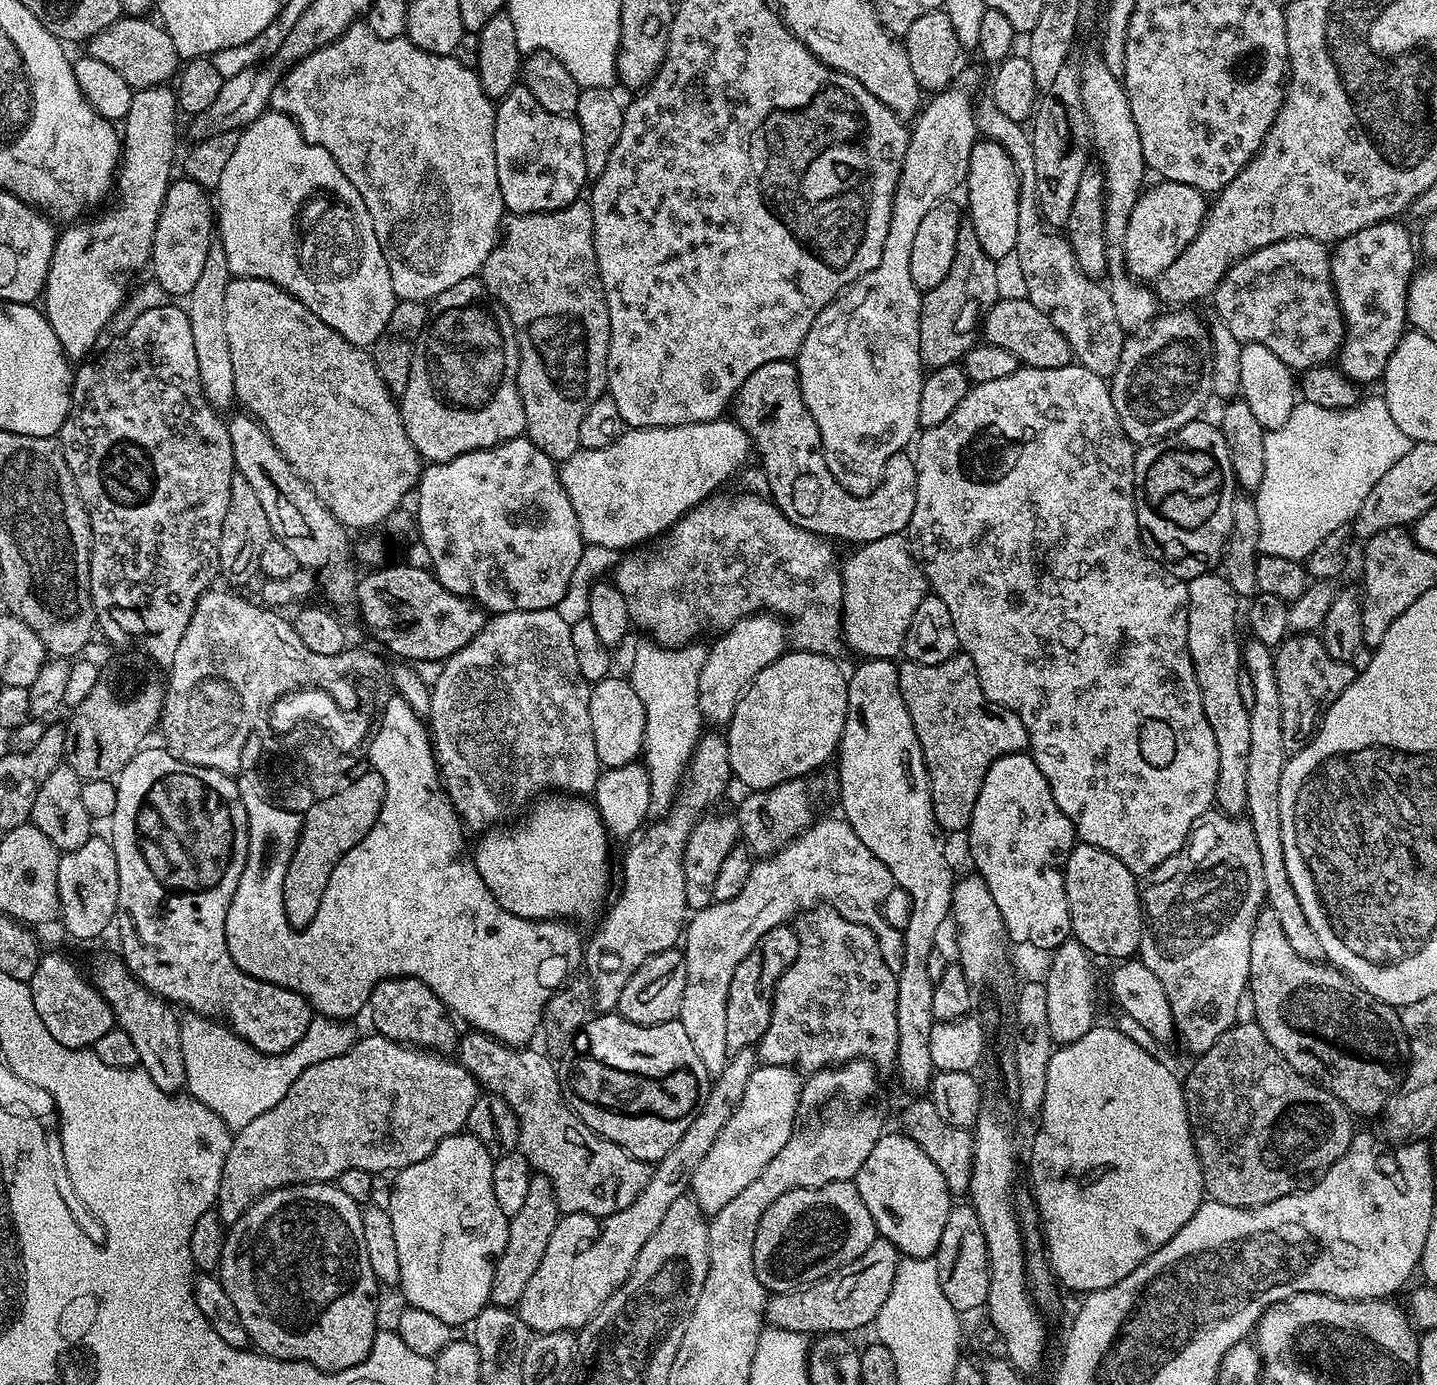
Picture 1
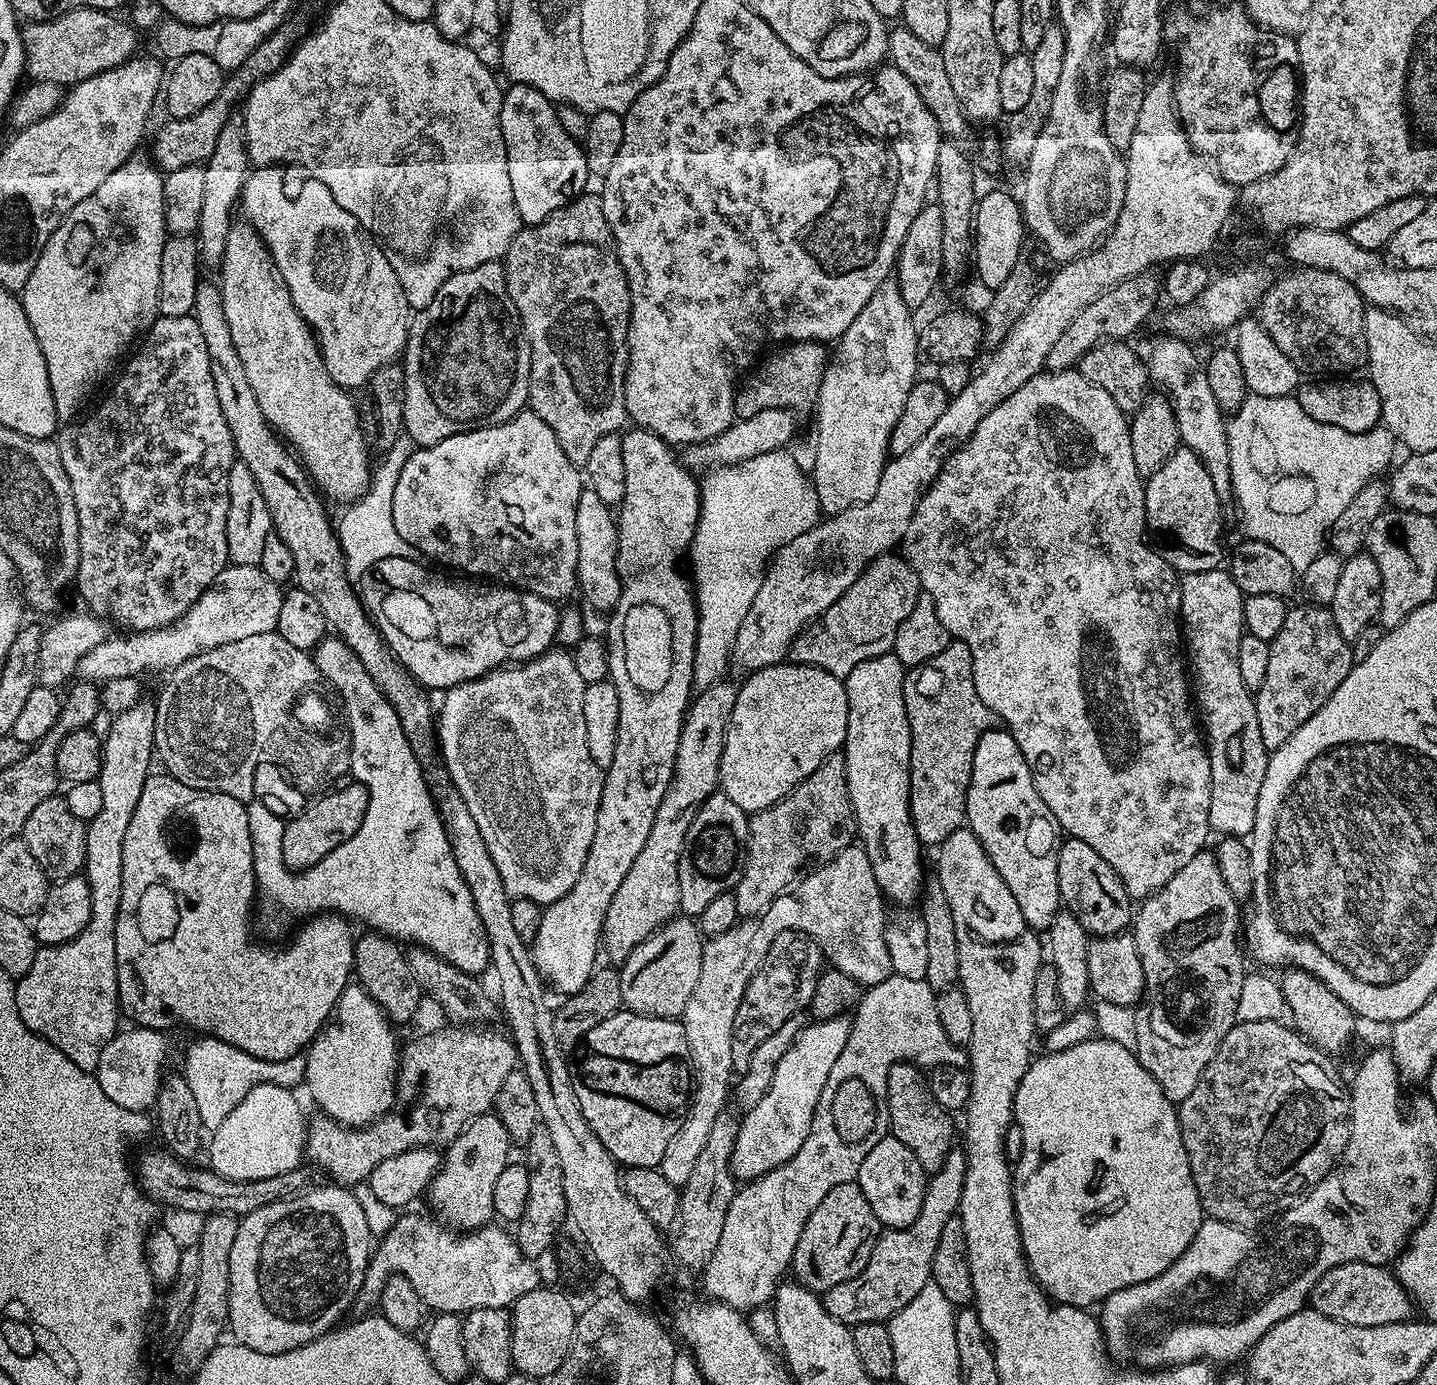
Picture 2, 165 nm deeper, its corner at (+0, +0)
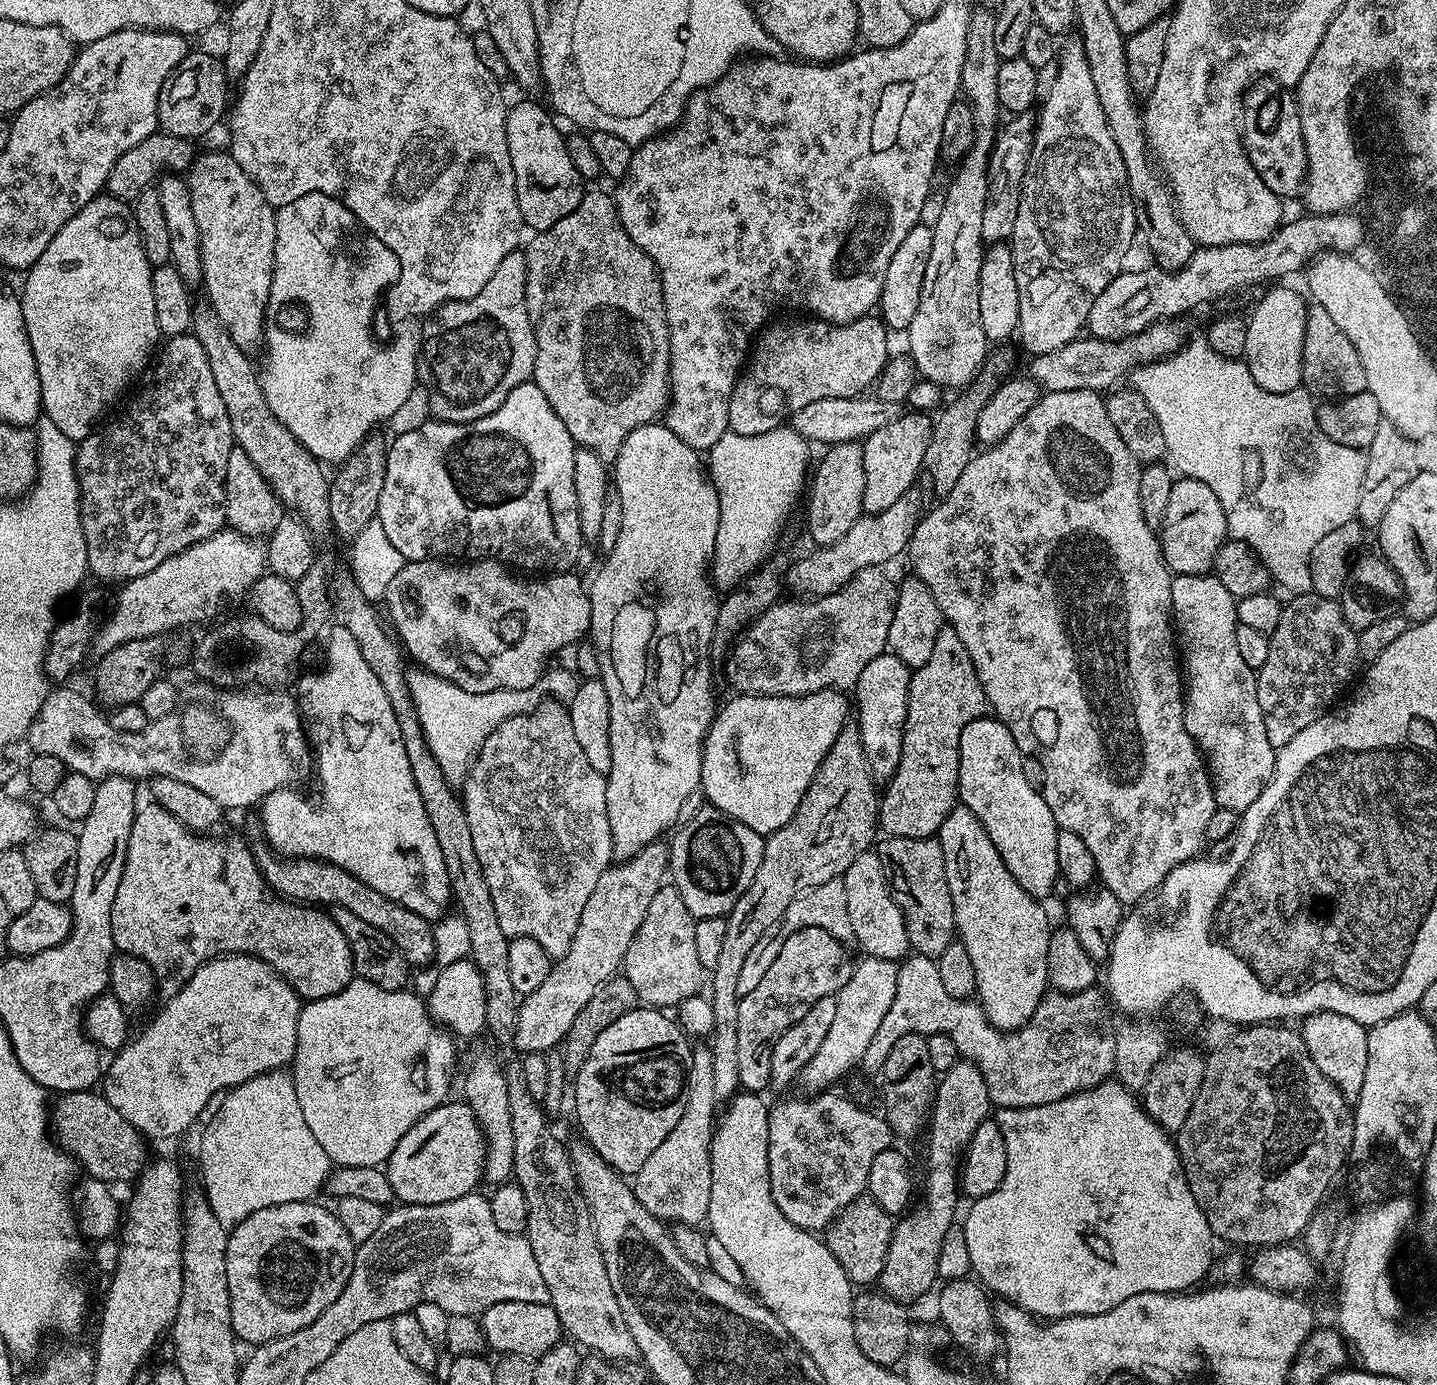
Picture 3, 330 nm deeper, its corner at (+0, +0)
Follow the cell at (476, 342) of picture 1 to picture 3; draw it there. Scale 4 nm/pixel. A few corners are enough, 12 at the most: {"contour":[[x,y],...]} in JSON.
{"contour":[[523,251],[428,322],[435,419],[494,414],[532,380]]}

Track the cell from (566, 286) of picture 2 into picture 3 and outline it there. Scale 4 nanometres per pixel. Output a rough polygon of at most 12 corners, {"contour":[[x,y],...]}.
{"contour":[[585,191],[536,232],[532,380],[615,461],[670,399],[656,263]]}

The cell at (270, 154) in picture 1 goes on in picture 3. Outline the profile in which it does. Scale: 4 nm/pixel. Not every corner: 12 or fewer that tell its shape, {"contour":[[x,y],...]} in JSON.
{"contour":[[321,192],[276,209],[260,385],[339,465],[418,386],[400,263]]}

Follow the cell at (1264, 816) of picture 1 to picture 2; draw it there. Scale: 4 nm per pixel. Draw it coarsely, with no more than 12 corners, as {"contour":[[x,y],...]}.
{"contour":[[1295,966],[1278,983],[1296,1031],[1342,1051],[1358,1025],[1350,1006]]}

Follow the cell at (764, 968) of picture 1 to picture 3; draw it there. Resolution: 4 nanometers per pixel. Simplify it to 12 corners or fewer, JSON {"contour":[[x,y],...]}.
{"contour":[[818,926],[785,936],[738,1002],[738,1078],[769,1091],[765,1056],[854,960]]}

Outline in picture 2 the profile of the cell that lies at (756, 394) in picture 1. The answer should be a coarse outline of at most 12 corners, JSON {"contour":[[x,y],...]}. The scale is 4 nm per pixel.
{"contour":[[785,343],[739,385],[737,417],[815,405],[829,349]]}

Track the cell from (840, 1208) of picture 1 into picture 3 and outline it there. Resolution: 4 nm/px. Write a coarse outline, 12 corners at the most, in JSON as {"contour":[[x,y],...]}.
{"contour":[[859,1196],[826,1229],[856,1286],[879,1281],[893,1217]]}

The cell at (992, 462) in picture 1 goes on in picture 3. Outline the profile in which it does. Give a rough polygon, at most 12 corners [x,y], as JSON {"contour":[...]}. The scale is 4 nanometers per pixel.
{"contour":[[1090,390],[908,539],[1125,906],[1217,809],[1173,573]]}

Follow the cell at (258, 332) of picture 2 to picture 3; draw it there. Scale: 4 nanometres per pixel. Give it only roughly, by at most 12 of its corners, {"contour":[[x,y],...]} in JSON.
{"contour":[[227,151],[186,172],[203,291],[240,348],[264,337],[276,209]]}

